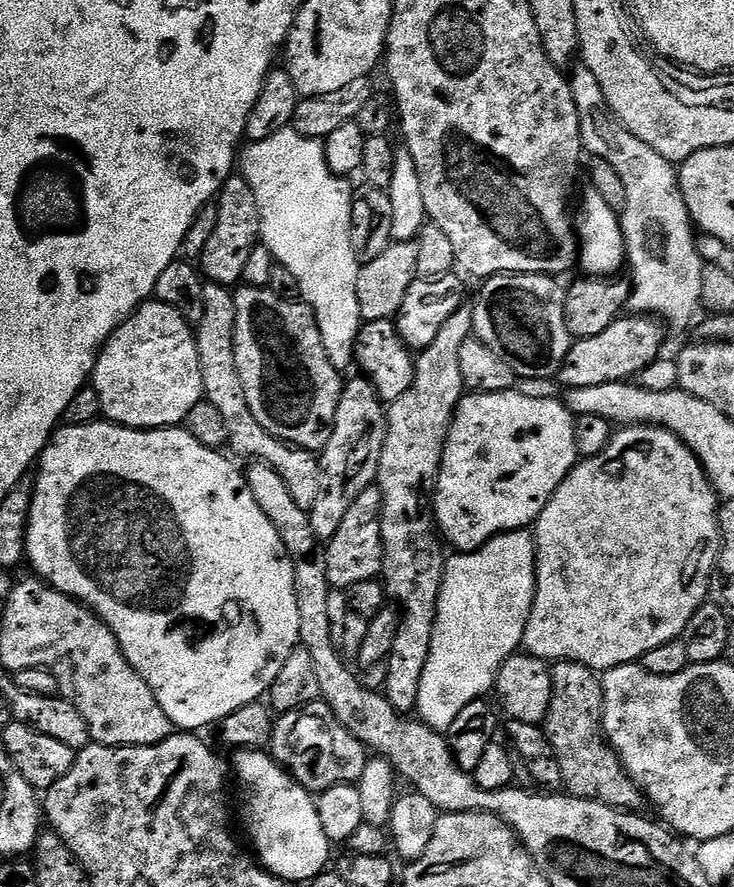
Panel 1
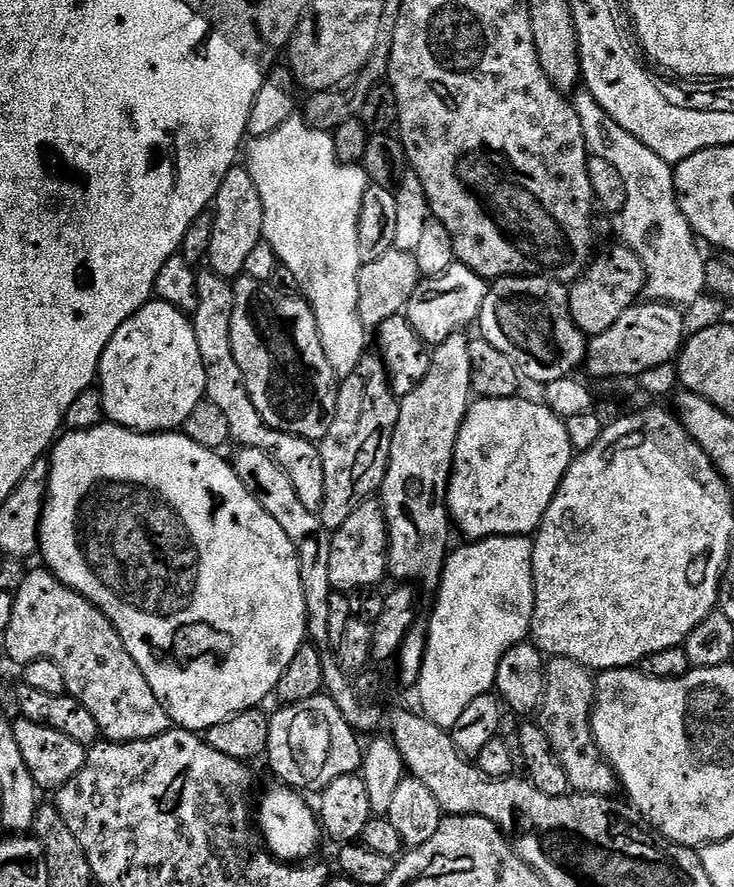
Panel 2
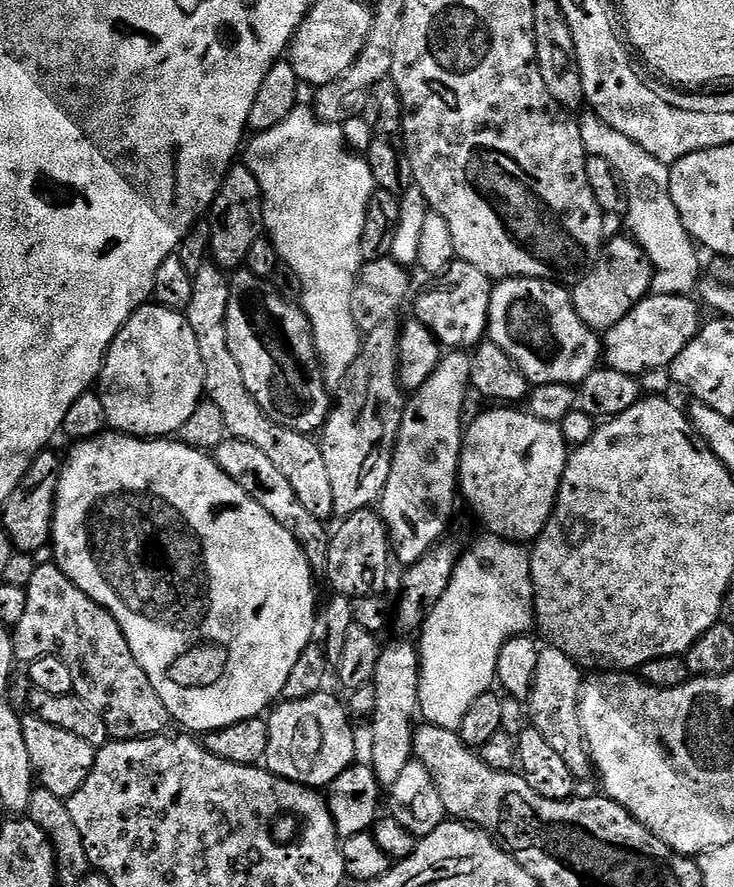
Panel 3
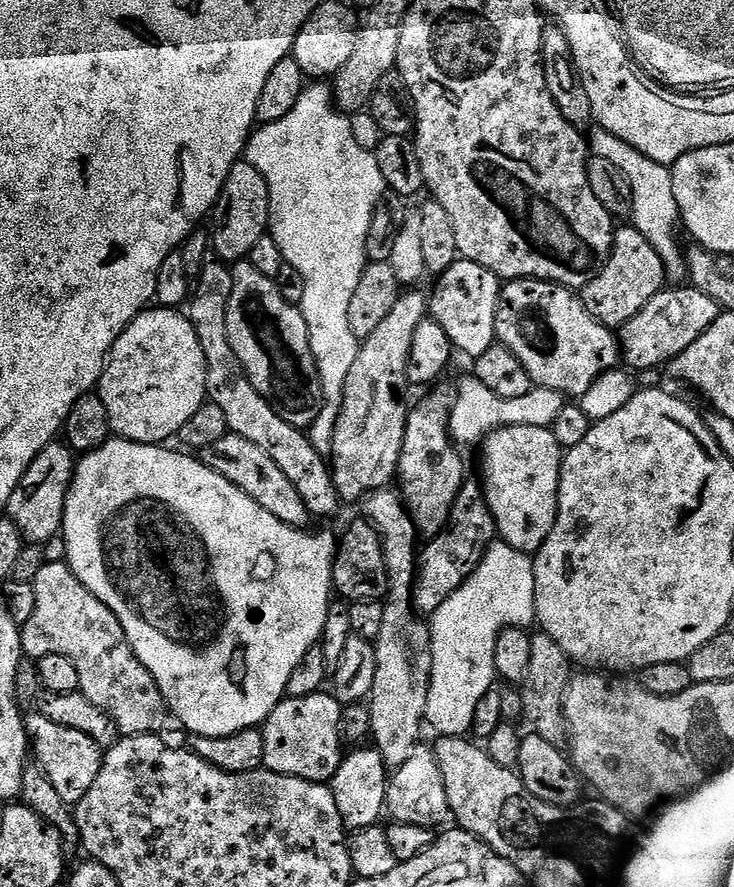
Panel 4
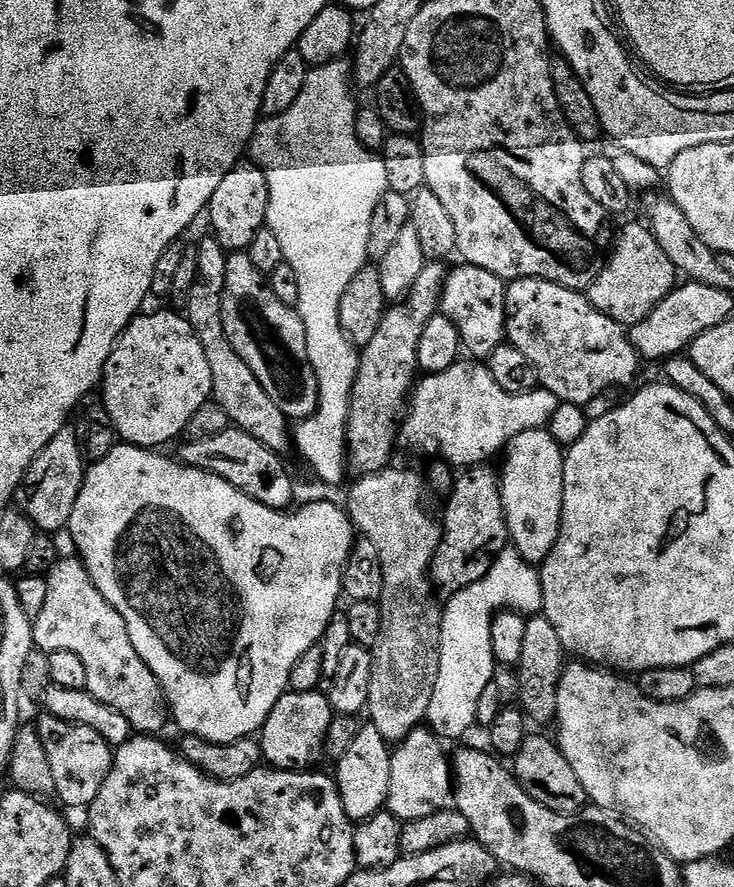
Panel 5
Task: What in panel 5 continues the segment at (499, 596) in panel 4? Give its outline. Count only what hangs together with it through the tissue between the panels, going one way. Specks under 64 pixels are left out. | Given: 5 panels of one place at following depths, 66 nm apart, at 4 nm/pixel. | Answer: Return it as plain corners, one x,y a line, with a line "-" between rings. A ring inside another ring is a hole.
509,546
496,556
490,570
474,586
466,586
458,594
447,597
440,614
440,653
438,654
438,682
434,682
434,698
430,698
430,710
427,723
441,741
460,740
471,728
477,727
478,698
482,698
482,690
492,683
494,661
490,646
490,626
498,612
519,612
525,618
543,613
542,582
540,573
533,565
527,564

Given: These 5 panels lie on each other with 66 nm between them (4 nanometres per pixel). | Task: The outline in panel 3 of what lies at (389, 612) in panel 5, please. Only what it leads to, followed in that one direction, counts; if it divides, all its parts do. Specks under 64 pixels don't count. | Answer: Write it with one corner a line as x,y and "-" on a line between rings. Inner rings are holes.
396,638
393,644
385,643
381,647
378,666
376,667
376,679
374,681
376,685
376,709
370,717
370,725
372,724
372,760
370,759
370,766
378,778
381,789
384,790
392,788
394,782
398,782
402,770
406,770
406,766
413,763
414,760
412,750
414,723
412,724
412,719
417,719
420,703
420,654
415,643
408,643
412,642
404,638

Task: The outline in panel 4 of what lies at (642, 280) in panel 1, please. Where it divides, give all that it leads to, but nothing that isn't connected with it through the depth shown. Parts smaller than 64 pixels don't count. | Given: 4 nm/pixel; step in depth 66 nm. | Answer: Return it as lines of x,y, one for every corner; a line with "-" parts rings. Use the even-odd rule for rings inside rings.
597,127
595,131
590,136
591,155
614,162
617,170
628,179
632,191
631,223
643,234
646,242
650,242
650,246
658,250
667,279
672,282
683,281
686,276
686,256
682,248
680,252
680,244
676,241
676,224
678,228
681,218
678,202
674,198
671,167
646,158
641,152
634,150
634,146
622,142
622,138
610,134
605,128

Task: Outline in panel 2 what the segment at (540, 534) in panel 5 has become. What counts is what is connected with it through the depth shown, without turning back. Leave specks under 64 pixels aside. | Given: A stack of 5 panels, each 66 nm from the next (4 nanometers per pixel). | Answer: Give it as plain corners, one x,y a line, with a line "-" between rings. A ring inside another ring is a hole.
519,395
510,398
479,398
473,399
468,405
468,413
464,415
462,426
458,430
458,438
454,446
454,462
452,463
452,477
448,483
448,511
451,519
456,519
456,524
462,531
468,535
469,541
484,540
487,536
527,536
531,537
536,529
540,527
542,518
546,514
546,510
550,506
550,502
554,498
554,494
560,488
562,478
566,474
566,470
571,466
574,453
572,451
572,443
570,442
570,434
568,433
567,423
558,414
554,414
548,408
547,403
539,402
535,404
532,400
520,400

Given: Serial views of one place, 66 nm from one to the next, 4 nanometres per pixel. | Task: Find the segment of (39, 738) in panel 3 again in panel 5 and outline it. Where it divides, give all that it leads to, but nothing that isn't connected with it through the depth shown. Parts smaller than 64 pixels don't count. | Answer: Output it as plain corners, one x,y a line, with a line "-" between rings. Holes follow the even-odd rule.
47,714
41,717
40,721
35,721
34,727
38,738
42,738
50,771
54,774
55,799
61,800
68,808
87,809
110,774
114,749
108,745
106,738
102,738
102,734
98,734
98,730
90,730
90,726
62,722
62,718

